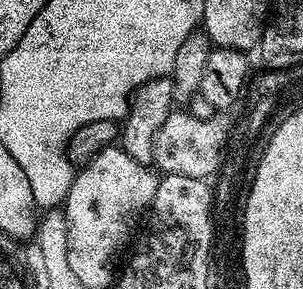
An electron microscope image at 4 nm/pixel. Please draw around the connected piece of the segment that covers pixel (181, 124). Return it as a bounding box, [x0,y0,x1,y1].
[152,109,225,180]

